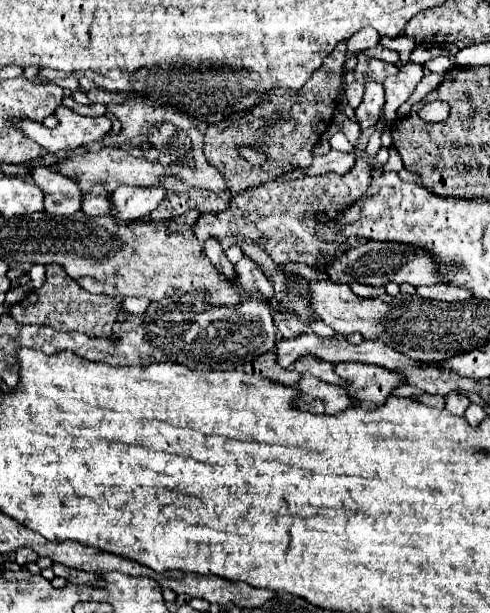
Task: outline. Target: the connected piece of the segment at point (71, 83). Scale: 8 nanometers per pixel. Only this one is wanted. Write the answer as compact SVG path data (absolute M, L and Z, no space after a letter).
M69 77L66 79L48 80L48 83L60 86L63 89L69 89L72 92L81 91L81 92L87 94L87 92L81 88L78 79L76 79L74 77Z

